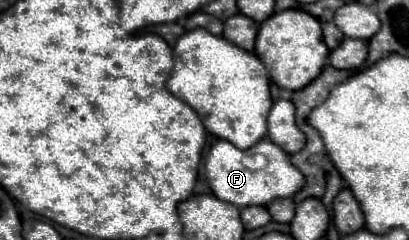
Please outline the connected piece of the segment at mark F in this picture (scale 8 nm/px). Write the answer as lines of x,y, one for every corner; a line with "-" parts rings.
220,139
205,158
205,174
211,191
218,199
238,207
262,205
266,207
272,199
292,197
302,185
302,173
290,163
286,151
276,147
270,139
262,139
248,151
240,151
232,143

